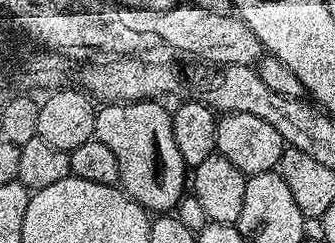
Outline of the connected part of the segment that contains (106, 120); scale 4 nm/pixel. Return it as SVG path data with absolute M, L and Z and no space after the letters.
M154 99L103 104L94 115L93 136L112 150L116 167L120 167L118 185L122 192L158 215L177 210L188 189L188 166L176 147L176 135L172 135L172 113L162 105Z

